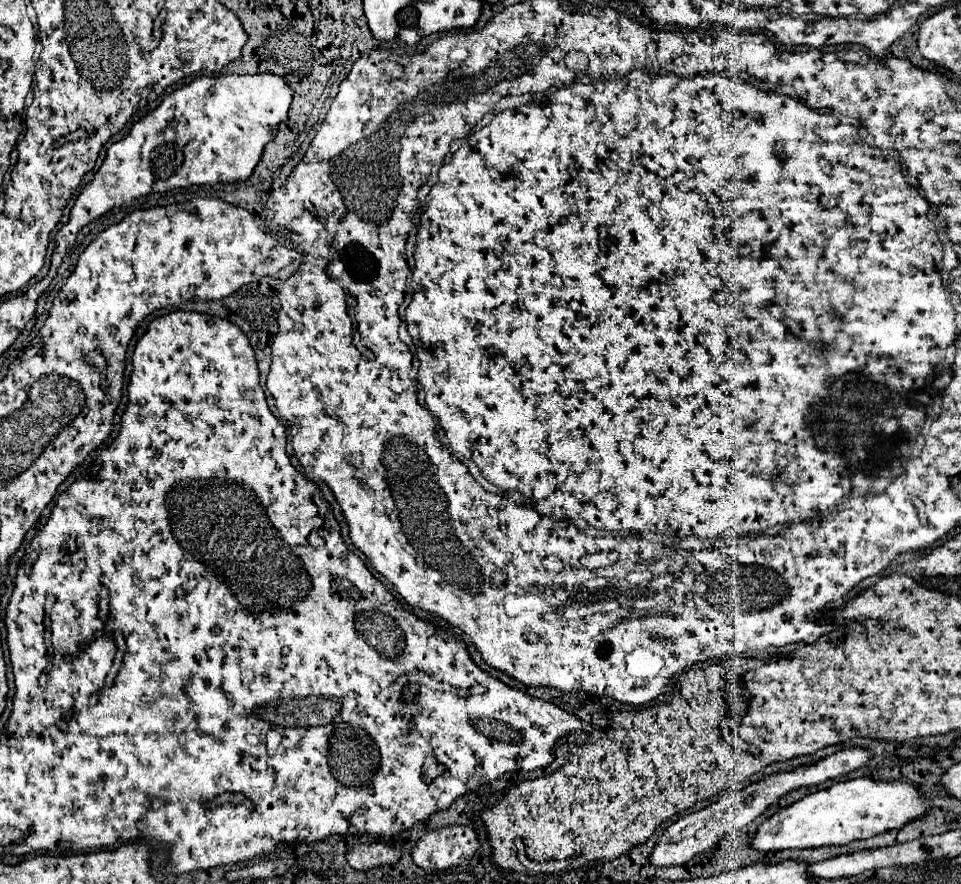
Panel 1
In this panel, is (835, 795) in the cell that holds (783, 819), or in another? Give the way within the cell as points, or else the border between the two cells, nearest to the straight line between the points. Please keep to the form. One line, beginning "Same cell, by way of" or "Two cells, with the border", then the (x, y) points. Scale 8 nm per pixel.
Same cell, by way of (806, 808)

